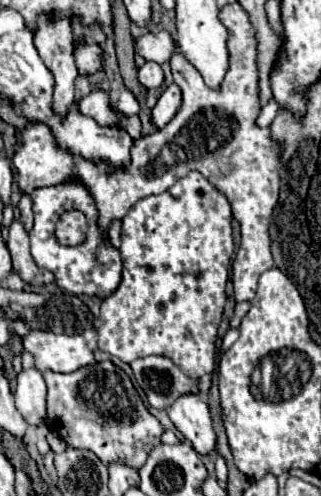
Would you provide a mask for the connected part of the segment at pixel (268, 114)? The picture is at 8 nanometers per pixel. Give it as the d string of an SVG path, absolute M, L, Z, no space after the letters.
M272 97L270 101L268 101L268 105L262 109L262 113L260 113L260 117L258 117L258 125L260 127L264 127L264 125L270 125L272 121L274 121L274 115L276 115L276 111L278 111L278 103L276 103L276 99Z

